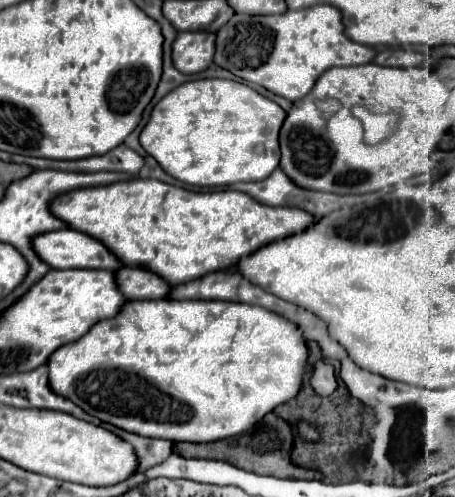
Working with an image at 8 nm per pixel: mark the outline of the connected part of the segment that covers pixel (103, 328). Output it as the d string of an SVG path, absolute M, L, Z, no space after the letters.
M145 299L145 301L125 301L119 309L119 313L111 319L103 319L101 323L95 323L87 335L81 339L67 343L59 347L47 361L49 365L49 383L51 389L57 395L63 395L65 399L71 399L75 405L79 405L89 415L101 419L103 423L111 423L119 429L125 429L129 433L137 433L143 437L155 437L155 439L167 439L167 441L191 441L191 443L209 443L227 439L233 435L241 435L249 431L257 421L263 419L269 411L273 411L277 405L287 403L293 399L301 387L303 369L307 361L307 347L303 339L299 339L299 327L295 327L291 321L283 319L281 315L273 315L267 309L261 309L257 305L245 305L245 303L231 303L231 301L173 301L173 299Z

